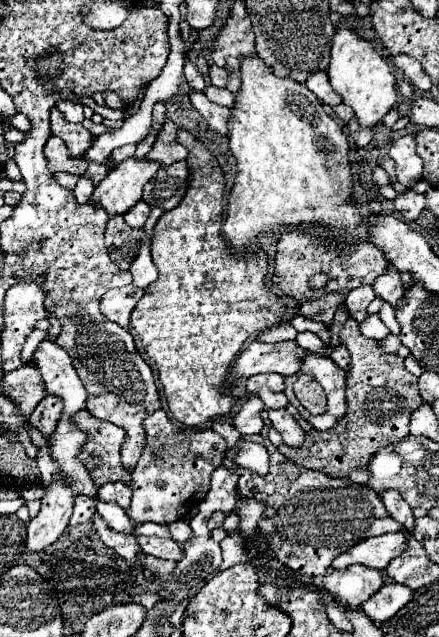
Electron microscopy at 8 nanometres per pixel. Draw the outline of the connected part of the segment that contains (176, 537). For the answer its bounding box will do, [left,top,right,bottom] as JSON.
[168,519,192,545]

